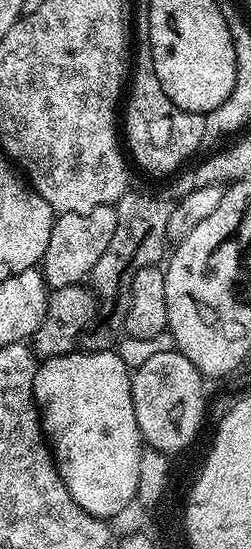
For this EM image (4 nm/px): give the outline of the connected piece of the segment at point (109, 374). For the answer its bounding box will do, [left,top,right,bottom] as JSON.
[33,350,145,518]

